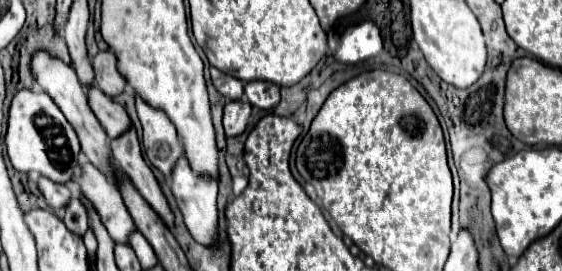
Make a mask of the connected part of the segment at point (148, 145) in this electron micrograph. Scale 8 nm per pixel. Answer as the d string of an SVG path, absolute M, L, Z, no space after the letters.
M137 97L137 113L143 125L143 147L147 159L151 161L153 167L157 167L165 175L165 181L171 185L171 171L183 153L175 127L169 123L163 111L145 105L143 99L139 97Z

